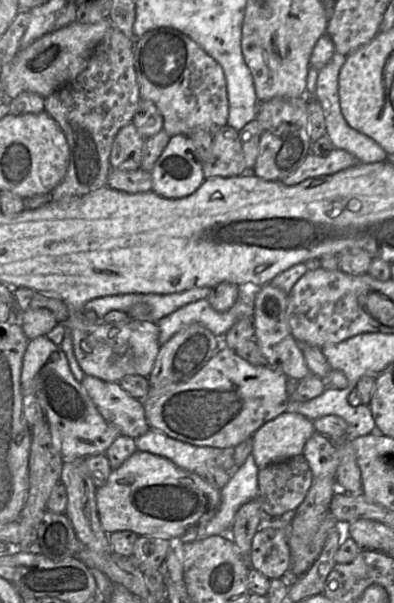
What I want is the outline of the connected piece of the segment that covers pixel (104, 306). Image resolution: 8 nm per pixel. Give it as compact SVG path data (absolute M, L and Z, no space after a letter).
M195 287L169 294L117 293L87 301L84 310L92 309L96 312L99 319L103 319L109 311L122 309L133 319L157 322L162 317L188 303L206 299L210 290L208 287Z

